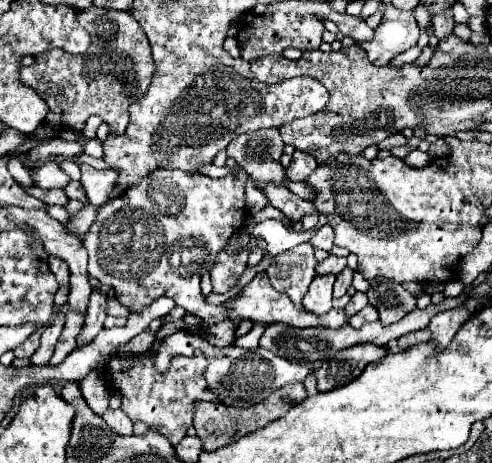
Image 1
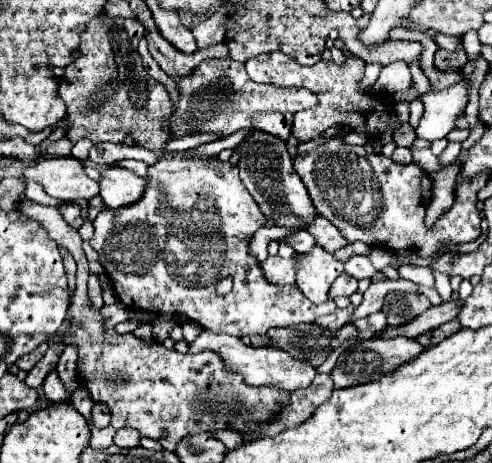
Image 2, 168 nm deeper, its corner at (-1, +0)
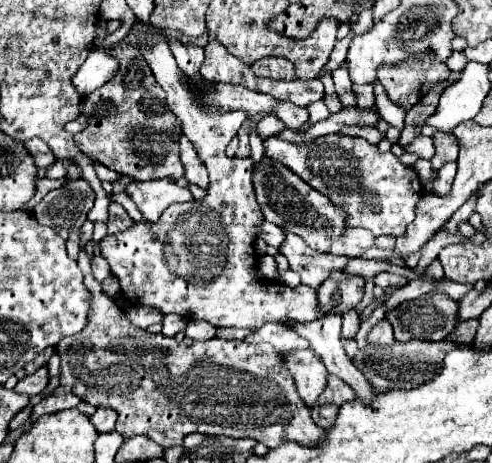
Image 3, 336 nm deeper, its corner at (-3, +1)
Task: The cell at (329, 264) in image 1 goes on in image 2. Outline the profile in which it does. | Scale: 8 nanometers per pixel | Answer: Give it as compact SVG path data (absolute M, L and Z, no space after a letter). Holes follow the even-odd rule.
M353 255L345 261L345 273L351 273L355 279L371 279L377 273L377 269L369 263L367 257Z

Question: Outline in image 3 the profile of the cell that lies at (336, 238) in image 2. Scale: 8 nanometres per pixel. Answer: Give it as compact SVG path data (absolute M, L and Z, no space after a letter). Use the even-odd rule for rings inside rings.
M347 228L345 234L333 242L331 254L341 254L347 258L361 258L367 248L375 246L375 236L363 228Z

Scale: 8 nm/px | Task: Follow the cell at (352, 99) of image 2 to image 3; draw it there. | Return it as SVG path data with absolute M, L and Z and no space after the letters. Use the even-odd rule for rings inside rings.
M261 58L253 66L257 76L273 78L273 80L295 80L295 68L285 58Z

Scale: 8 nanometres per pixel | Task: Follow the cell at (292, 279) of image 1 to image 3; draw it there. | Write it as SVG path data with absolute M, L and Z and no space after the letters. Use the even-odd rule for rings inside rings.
M263 256L261 260L259 260L259 270L261 270L261 274L265 276L265 278L273 278L275 274L277 274L277 266L275 266L275 260L271 258L271 256Z

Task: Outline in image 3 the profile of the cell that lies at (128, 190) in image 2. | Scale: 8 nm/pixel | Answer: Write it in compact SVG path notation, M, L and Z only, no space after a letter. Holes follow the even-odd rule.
M147 180L147 182L129 182L127 194L151 222L157 222L165 208L179 202L193 200L193 194L185 188L179 188L169 180Z

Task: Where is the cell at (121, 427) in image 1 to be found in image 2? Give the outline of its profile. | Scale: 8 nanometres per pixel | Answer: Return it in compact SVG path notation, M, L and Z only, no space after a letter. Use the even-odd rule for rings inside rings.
M121 427L117 433L115 433L115 439L113 443L117 447L137 447L139 445L139 431L137 429L131 429L131 427Z

